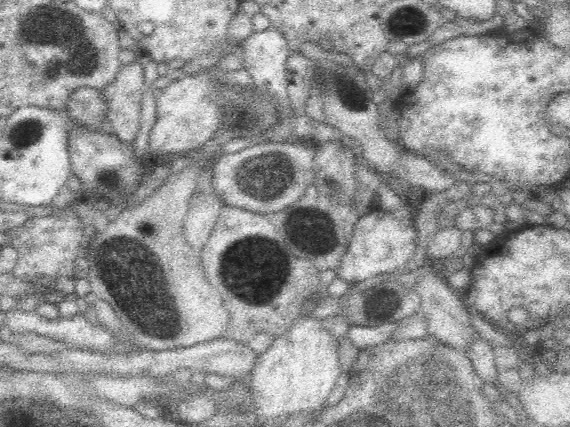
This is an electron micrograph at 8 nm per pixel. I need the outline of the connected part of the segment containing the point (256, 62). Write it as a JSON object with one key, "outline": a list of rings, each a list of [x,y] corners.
{"outline":[[[270,26],[264,31],[253,32],[244,41],[244,69],[252,73],[254,87],[256,91],[267,93],[270,97],[277,100],[278,112],[280,116],[285,113],[285,109],[291,109],[290,100],[287,94],[286,83],[286,60],[291,53],[286,39],[282,37],[280,30]]]}

